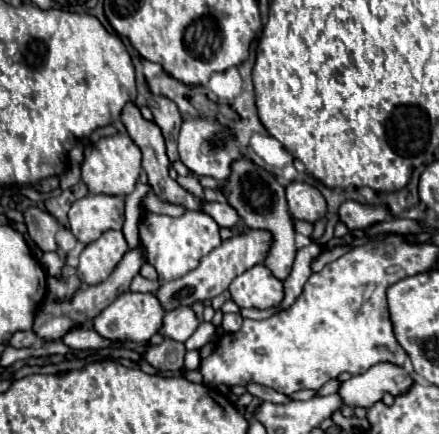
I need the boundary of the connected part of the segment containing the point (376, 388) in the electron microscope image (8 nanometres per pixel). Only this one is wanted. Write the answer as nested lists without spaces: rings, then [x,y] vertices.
[[[378,363],[370,367],[366,373],[350,377],[340,387],[340,397],[344,405],[350,407],[370,407],[382,399],[388,391],[392,395],[400,395],[408,391],[412,385],[412,375],[392,363]]]

